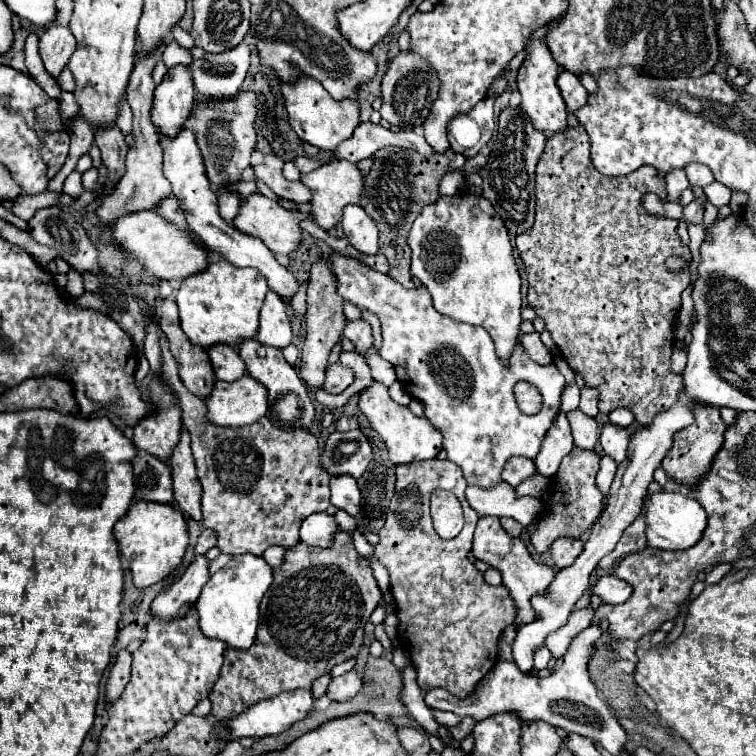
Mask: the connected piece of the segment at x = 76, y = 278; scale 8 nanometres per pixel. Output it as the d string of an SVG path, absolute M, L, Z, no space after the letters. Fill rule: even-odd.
M69 270L67 272L67 284L65 284L65 290L71 294L71 296L81 296L85 292L83 288L83 278L77 270Z

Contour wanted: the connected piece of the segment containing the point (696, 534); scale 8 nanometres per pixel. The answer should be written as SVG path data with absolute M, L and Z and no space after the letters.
M653 492L647 494L643 500L643 518L647 524L647 544L651 548L661 548L661 550L685 550L691 548L703 534L707 526L707 514L703 506L681 492Z

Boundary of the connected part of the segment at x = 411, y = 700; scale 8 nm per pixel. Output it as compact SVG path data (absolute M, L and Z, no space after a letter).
M409 666L403 670L403 692L401 698L409 710L409 714L413 716L413 720L431 736L439 738L439 722L433 718L433 714L429 712L425 700L423 700L423 692L415 682L415 668Z

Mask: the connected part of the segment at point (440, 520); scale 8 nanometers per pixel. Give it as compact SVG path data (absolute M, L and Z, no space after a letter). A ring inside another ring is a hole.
M437 490L431 496L431 516L435 532L441 538L453 538L463 528L463 516L459 508L459 500L455 496L447 496L447 492Z

